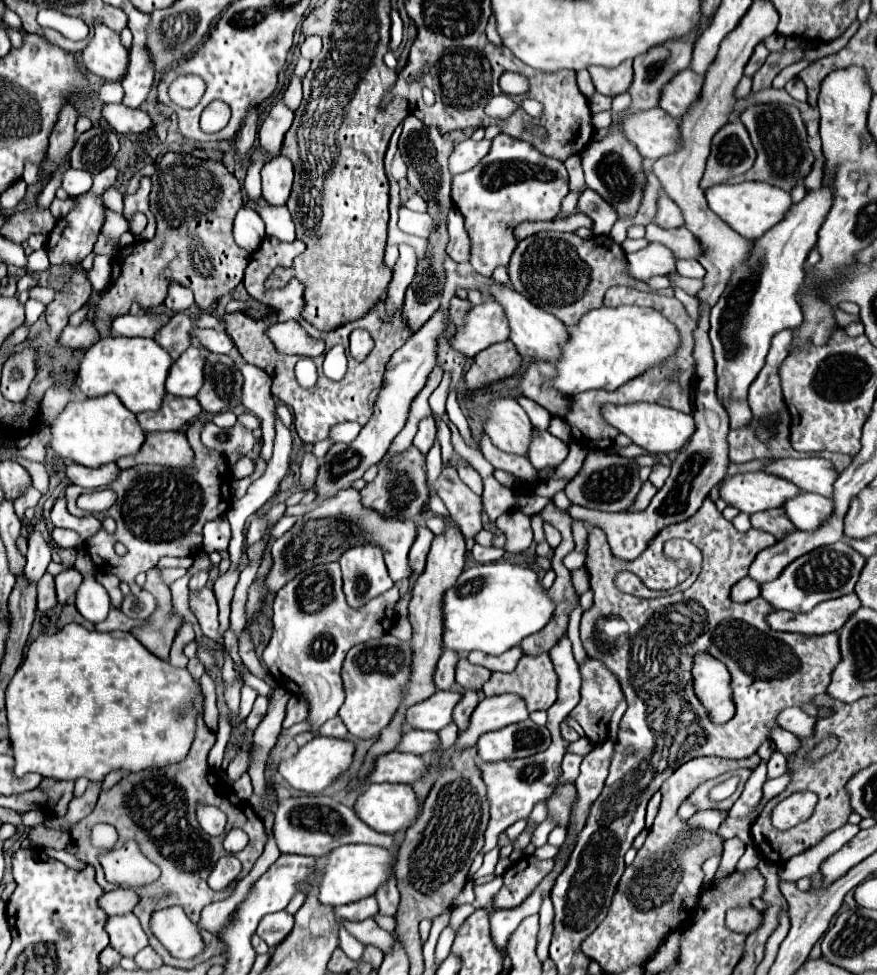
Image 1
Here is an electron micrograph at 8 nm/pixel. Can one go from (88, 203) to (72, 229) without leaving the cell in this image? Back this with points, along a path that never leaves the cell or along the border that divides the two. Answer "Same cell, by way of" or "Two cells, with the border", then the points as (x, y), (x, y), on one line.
Same cell, by way of (84, 216)

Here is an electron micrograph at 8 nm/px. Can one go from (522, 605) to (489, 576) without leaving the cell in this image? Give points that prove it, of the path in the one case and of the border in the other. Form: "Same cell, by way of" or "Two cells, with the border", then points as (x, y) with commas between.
Same cell, by way of (507, 595)

